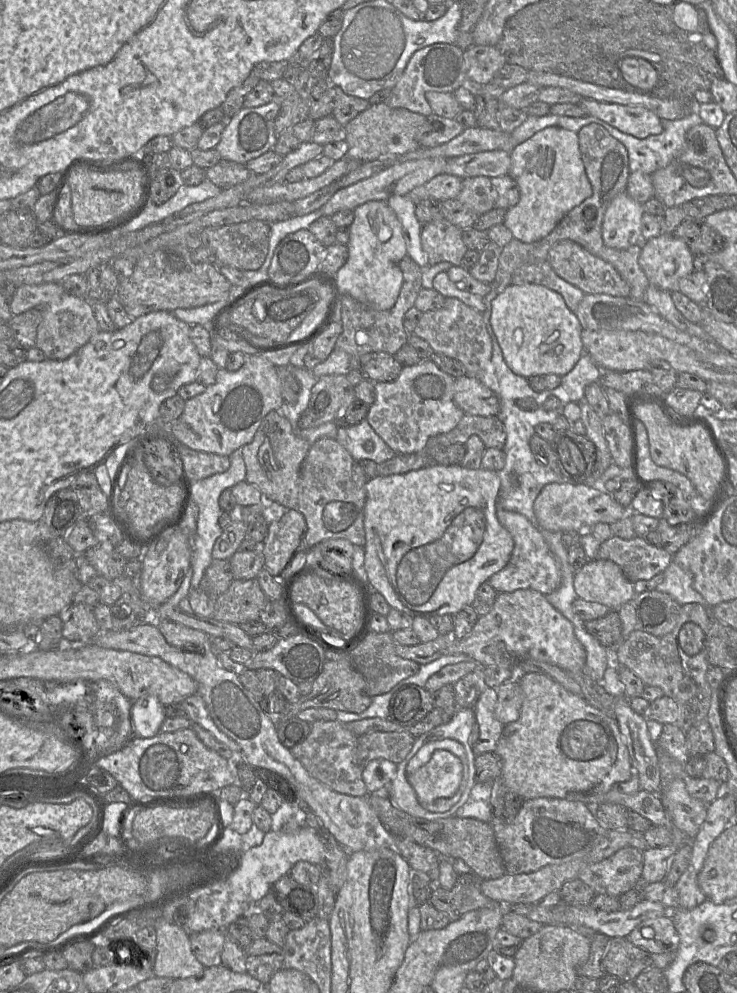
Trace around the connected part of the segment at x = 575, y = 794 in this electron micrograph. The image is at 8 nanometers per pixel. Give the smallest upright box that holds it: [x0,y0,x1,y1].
[494,673,633,800]

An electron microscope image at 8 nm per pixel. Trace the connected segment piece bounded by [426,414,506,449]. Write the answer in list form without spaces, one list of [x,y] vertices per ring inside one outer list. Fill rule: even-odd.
[[[465,414],[457,426],[450,432],[429,439],[426,447],[451,444],[466,444],[472,435],[478,436],[486,448],[503,449],[506,431],[497,416],[476,416]]]

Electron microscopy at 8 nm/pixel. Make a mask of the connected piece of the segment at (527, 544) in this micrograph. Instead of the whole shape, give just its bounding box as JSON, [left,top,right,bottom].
[487,497,561,595]

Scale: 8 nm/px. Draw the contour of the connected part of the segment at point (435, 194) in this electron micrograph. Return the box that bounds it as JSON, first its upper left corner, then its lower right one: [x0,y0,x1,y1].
[409,173,463,202]

